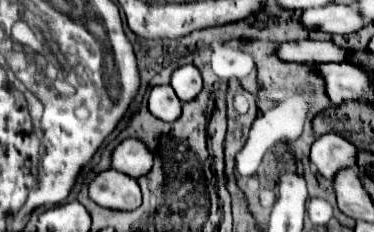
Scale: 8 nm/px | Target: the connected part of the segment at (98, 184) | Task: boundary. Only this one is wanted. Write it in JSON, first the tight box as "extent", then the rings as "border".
{"extent":[88,170,142,210],"border":[[[106,170],[98,174],[88,188],[90,198],[110,210],[134,210],[142,204],[142,194],[136,178],[118,170]]]}

